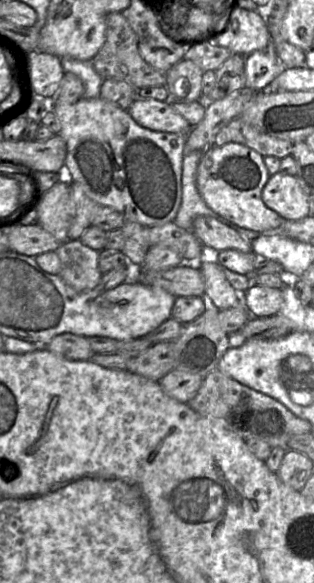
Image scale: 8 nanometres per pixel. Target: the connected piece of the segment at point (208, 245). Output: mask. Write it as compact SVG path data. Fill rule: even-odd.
M196 217L193 221L192 231L208 254L227 249L236 249L244 253L252 252L249 240L244 239L236 230L226 226L216 218Z

